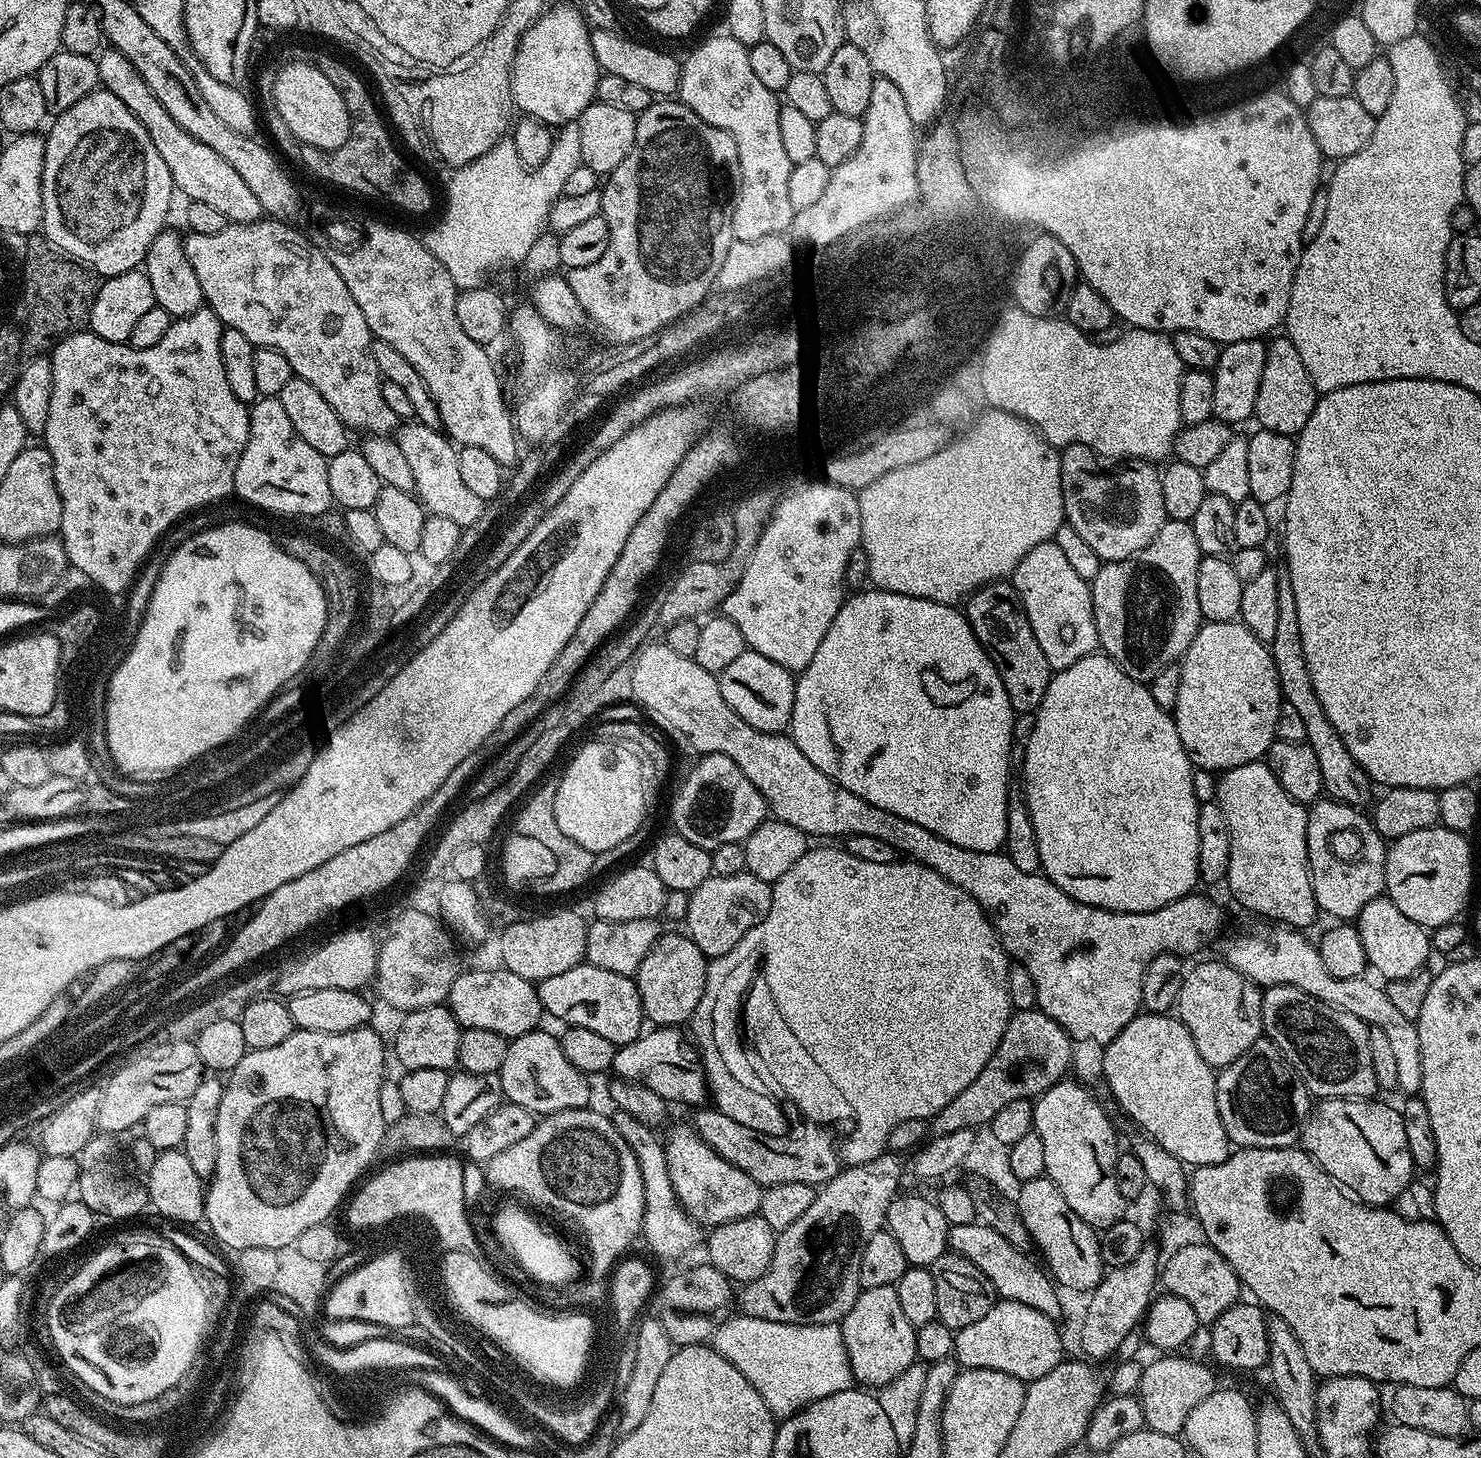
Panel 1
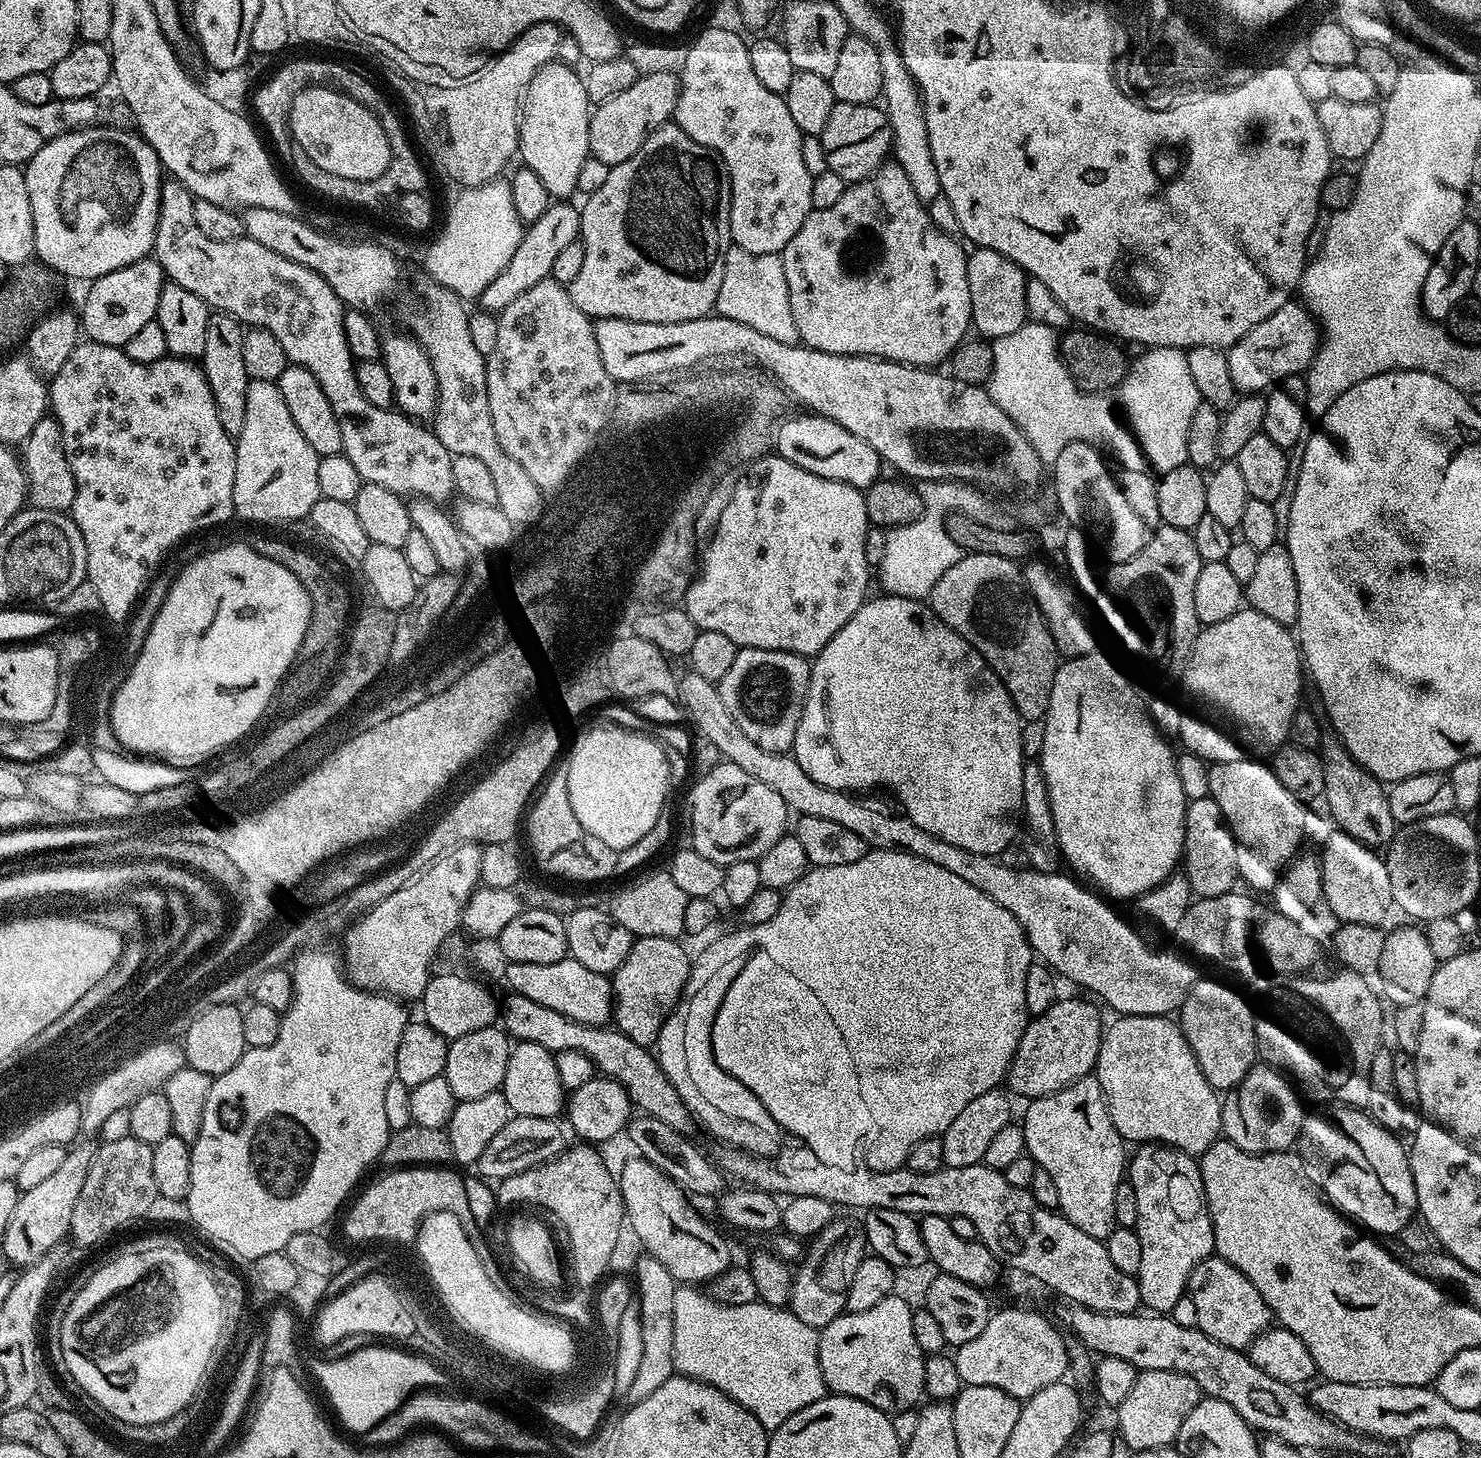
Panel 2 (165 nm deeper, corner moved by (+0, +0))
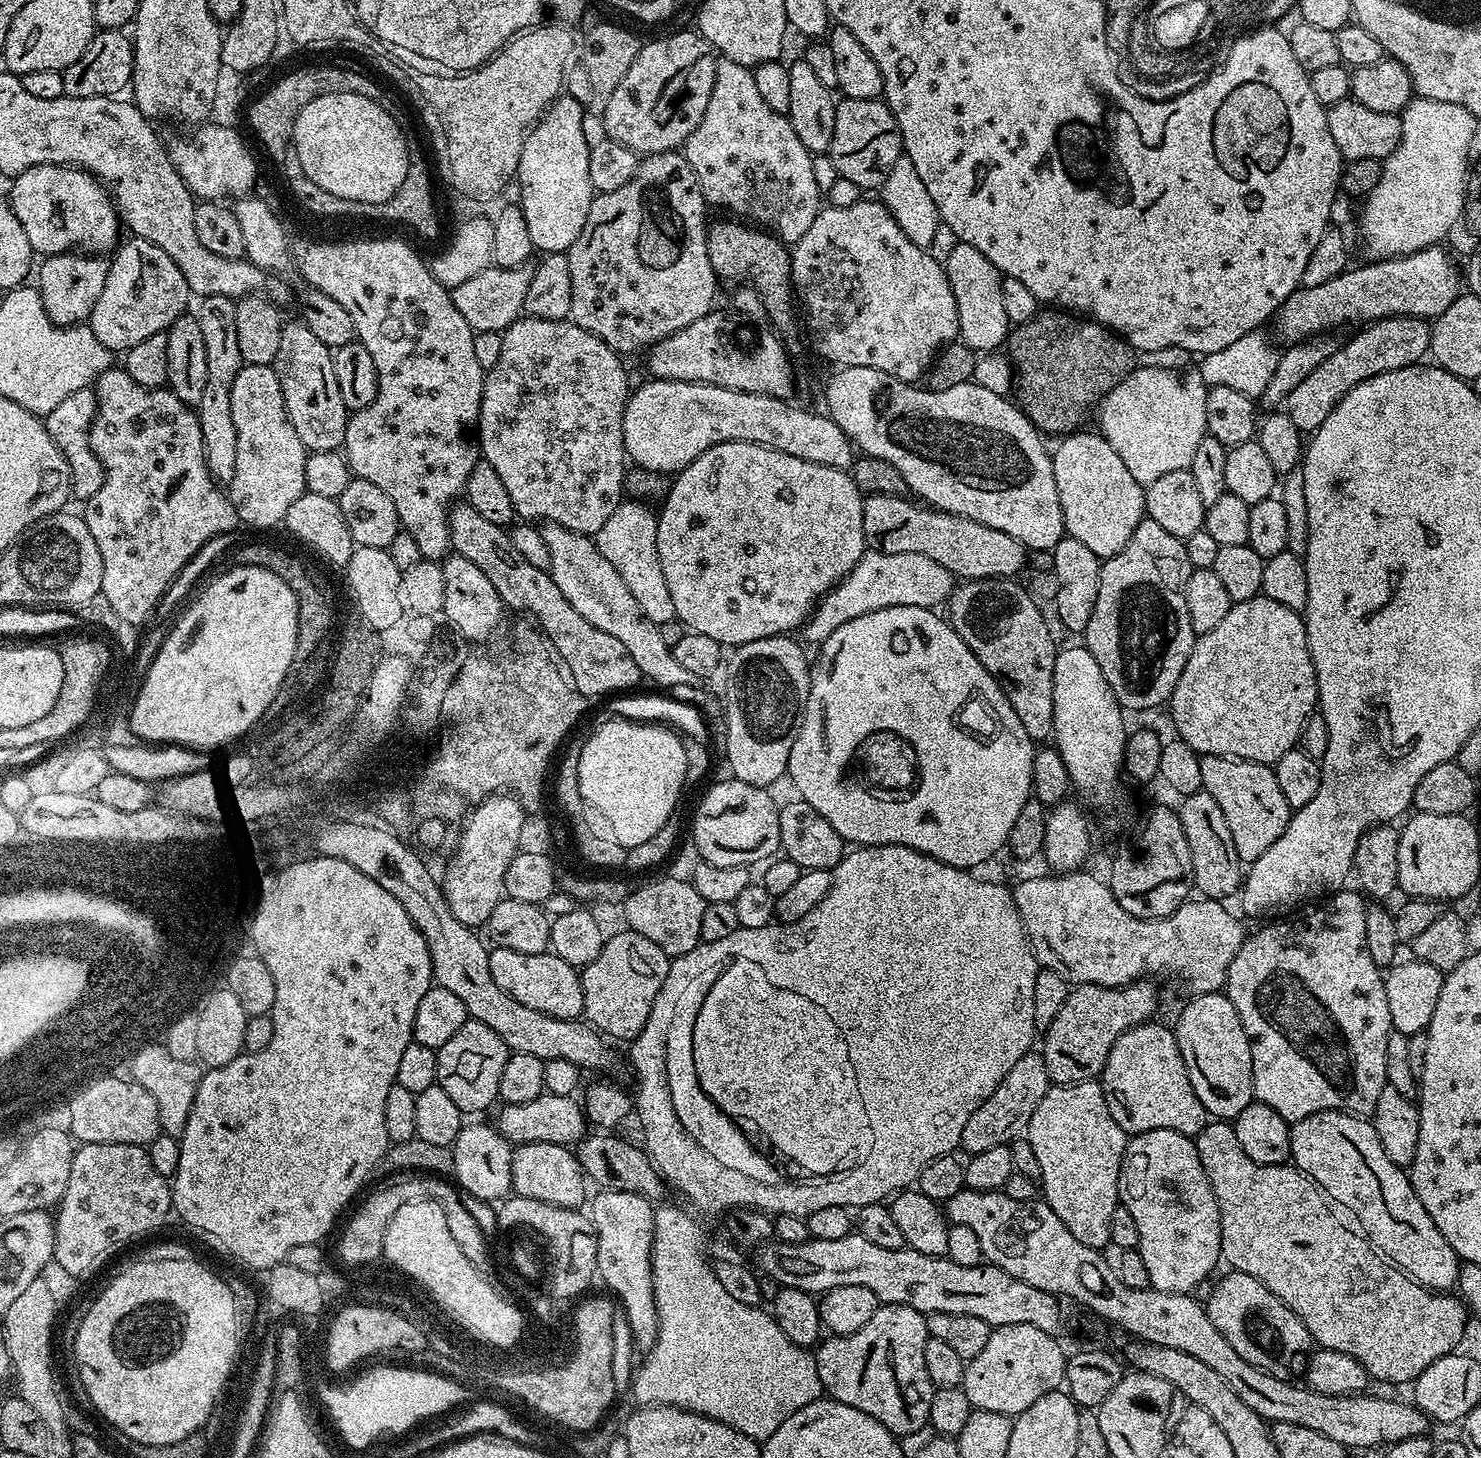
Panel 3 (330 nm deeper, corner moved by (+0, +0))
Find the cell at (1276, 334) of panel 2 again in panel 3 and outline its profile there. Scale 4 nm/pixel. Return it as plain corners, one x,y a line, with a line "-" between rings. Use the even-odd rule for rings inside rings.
1433,246
1389,260
1372,260
1361,268
1349,267
1330,282
1297,288
1274,317
1277,334
1285,345
1291,346
1314,336
1335,333
1335,328
1347,324
1363,326
1387,316
1415,316
1426,321
1441,316
1446,306
1462,295
1461,269
1456,269
1455,262
1442,249

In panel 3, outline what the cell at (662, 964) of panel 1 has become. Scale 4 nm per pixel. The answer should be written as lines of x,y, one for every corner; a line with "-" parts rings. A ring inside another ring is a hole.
631,930
616,932
607,937
602,946
602,954
594,958
585,968
579,969
582,982
583,1019
605,1037
613,1036
616,1040
631,1042
635,1036
642,1034
642,1026
646,1026
646,1018
650,1018
650,1006
654,1006
654,998
658,998
658,990
666,979
670,957
664,953
662,946
654,946
650,938
642,938
642,934

